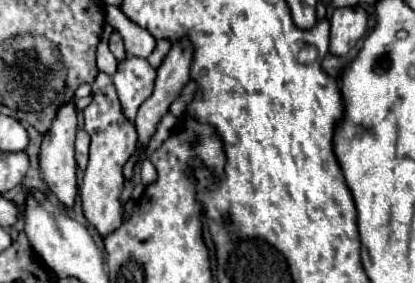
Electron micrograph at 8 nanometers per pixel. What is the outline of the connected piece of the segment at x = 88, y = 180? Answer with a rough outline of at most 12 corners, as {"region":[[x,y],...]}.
{"region":[[113,81],[83,109],[91,137],[79,197],[101,235],[121,225],[123,165],[137,149]]}

